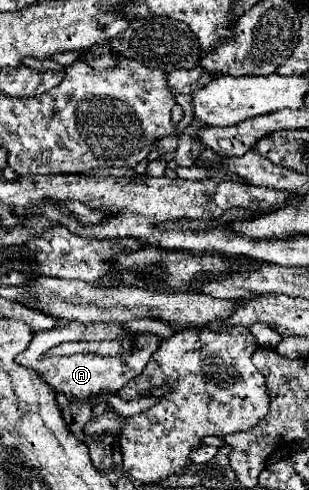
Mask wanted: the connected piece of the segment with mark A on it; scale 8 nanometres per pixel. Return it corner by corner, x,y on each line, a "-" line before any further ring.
70,323
66,327
54,327
48,331
38,331
32,339
32,343
28,345
28,349
24,353
20,353
16,357
16,363
22,363
30,369
34,369
40,379
44,379
44,383
48,383
56,393
64,393
68,401
86,401
92,395
98,393
118,393
128,381
136,379
140,375
140,371
146,367
146,363
150,361
152,353
158,349
160,339
156,335
148,335
148,333
140,333
136,335
136,345
138,351
130,353
130,355
120,355
120,357
100,357
100,355
70,355
70,357
48,357
46,351
64,343
64,341
80,341
80,339
122,339
130,335
128,331
124,331
118,325
104,325
104,323

